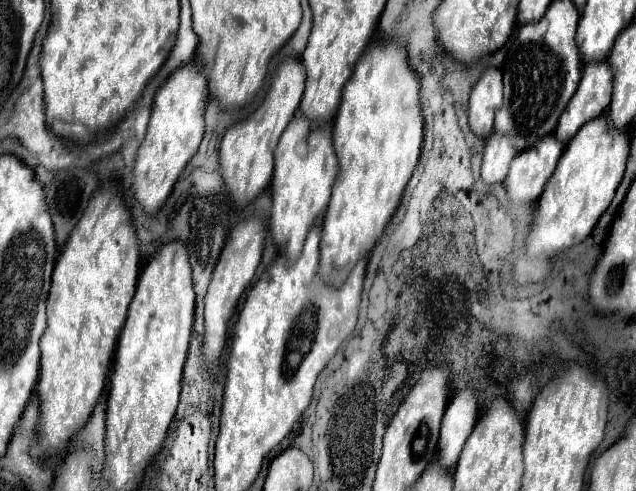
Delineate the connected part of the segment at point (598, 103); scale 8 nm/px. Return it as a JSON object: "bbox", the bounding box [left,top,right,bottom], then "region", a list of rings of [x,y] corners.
{"bbox":[555,62,613,144],"region":[[[607,62],[587,64],[583,68],[583,78],[579,82],[577,94],[573,94],[565,114],[559,118],[555,138],[561,138],[561,142],[567,144],[585,122],[605,114],[611,102],[611,82],[613,76]]]}

